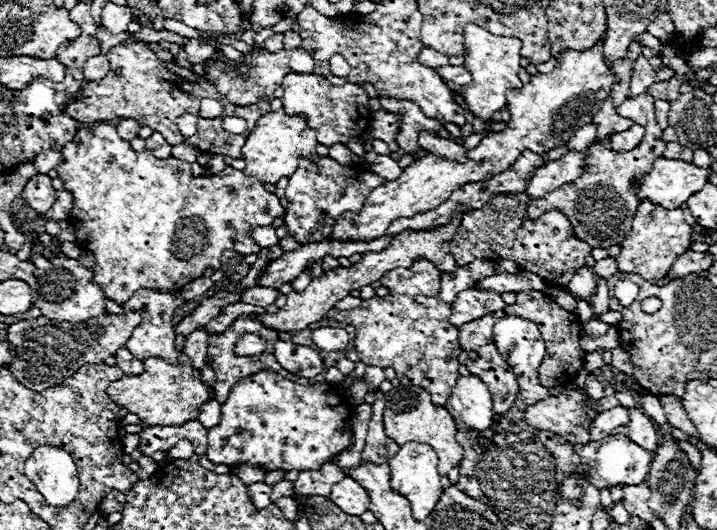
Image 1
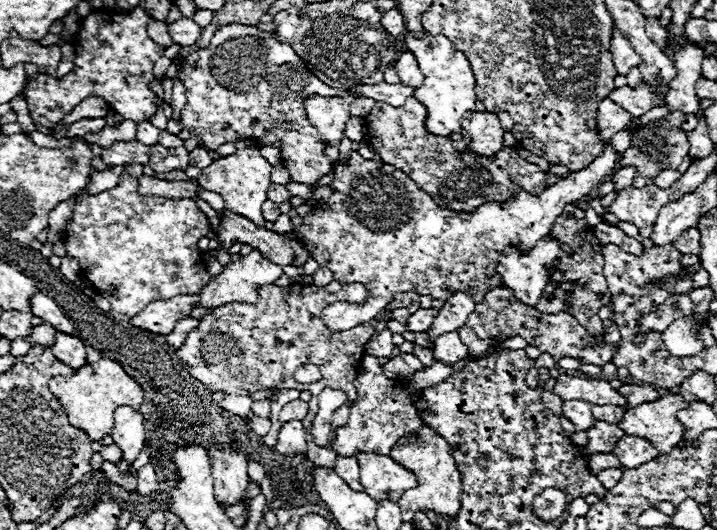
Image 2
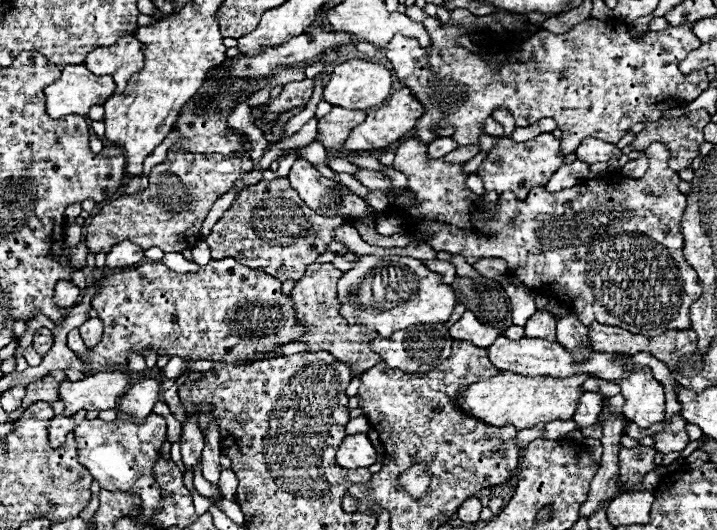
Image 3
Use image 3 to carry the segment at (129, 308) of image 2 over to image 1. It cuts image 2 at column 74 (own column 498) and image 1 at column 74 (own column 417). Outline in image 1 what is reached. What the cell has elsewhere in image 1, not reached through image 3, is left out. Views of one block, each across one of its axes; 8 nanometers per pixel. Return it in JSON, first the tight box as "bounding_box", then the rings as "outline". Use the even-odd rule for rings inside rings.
{"bounding_box":[56,124,284,305],"outline":[[[94,124],[78,130],[76,140],[62,148],[62,156],[64,160],[56,170],[64,180],[64,188],[74,196],[74,208],[68,222],[76,232],[80,248],[96,256],[94,280],[118,305],[130,300],[140,288],[162,292],[182,290],[182,286],[200,278],[206,268],[218,270],[224,250],[258,254],[260,246],[254,242],[252,230],[256,226],[268,226],[274,218],[284,216],[284,206],[272,192],[264,190],[260,180],[244,176],[230,166],[214,176],[194,176],[190,164],[184,160],[174,156],[162,160],[150,152],[134,152],[126,140],[118,138],[116,128],[108,124]]]}

